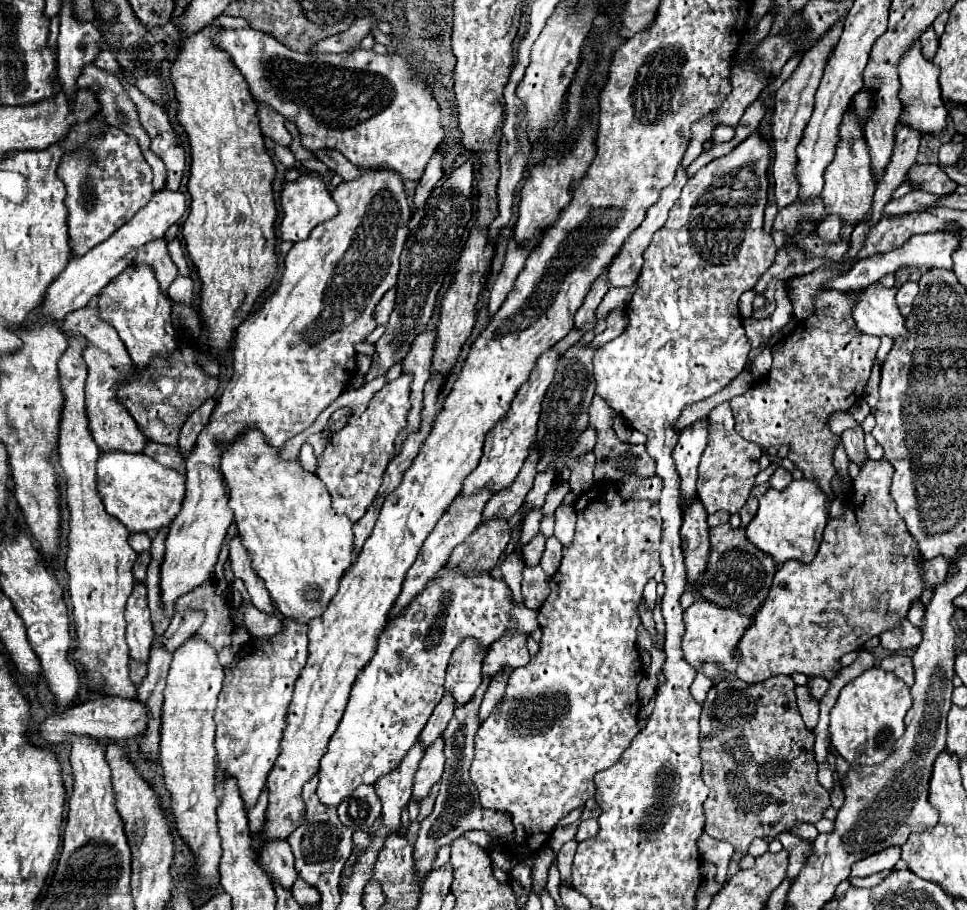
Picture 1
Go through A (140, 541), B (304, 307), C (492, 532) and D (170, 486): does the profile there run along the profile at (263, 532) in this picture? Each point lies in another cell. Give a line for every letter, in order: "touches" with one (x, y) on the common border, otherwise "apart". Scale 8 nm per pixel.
A: apart
B: touches (222, 455)
C: apart
D: apart

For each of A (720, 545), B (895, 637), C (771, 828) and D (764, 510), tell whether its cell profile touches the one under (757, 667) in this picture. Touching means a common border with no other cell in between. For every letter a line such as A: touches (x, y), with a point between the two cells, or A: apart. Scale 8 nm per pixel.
A: touches (768, 591)
B: touches (894, 627)
C: touches (763, 680)
D: touches (814, 555)

